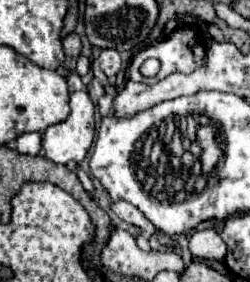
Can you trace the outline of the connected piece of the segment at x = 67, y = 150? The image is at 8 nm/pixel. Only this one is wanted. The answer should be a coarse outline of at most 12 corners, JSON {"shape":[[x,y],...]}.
{"shape":[[70,94],[70,114],[42,134],[44,156],[82,162],[94,140],[94,102]]}

